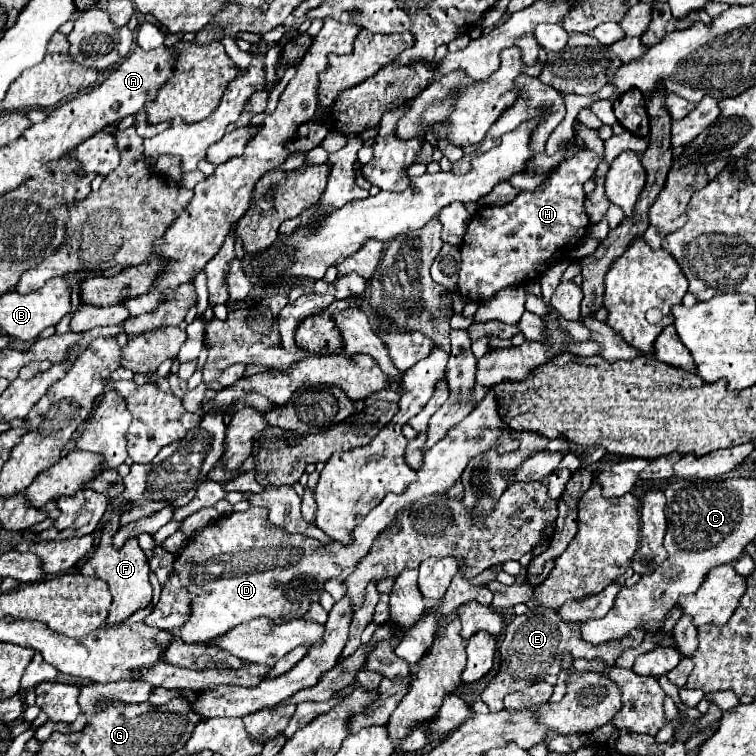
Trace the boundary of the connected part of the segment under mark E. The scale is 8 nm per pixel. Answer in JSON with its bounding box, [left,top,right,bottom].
[481,607,643,713]

